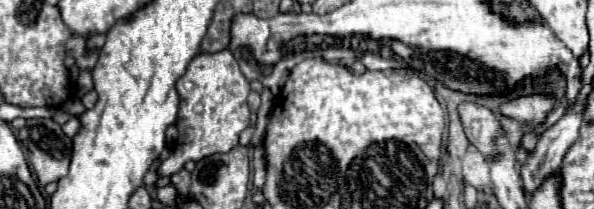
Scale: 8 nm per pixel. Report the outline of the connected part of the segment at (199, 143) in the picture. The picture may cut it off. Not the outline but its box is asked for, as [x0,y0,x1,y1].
[157,49,249,177]

